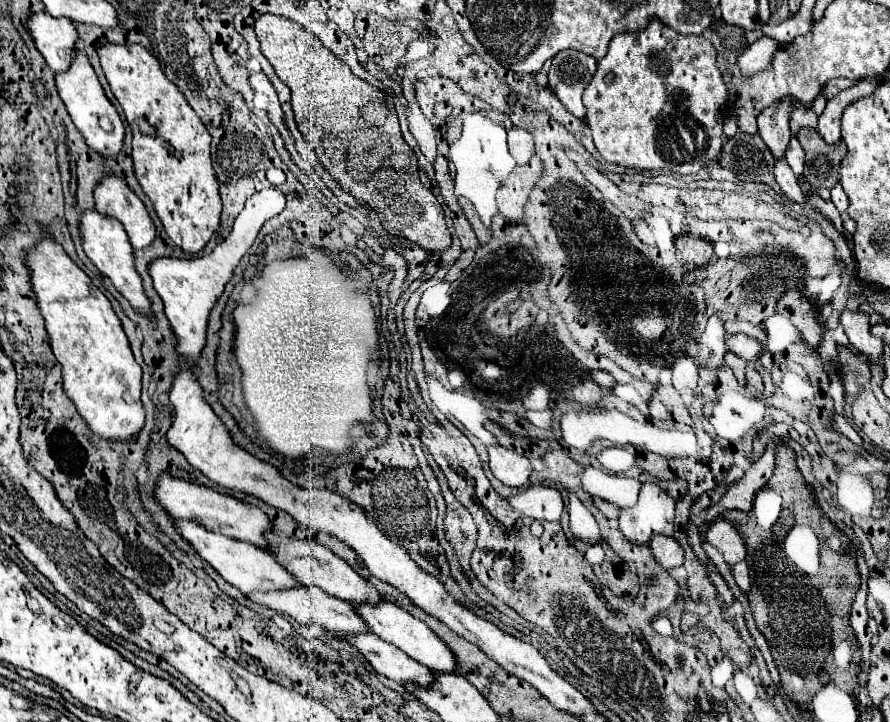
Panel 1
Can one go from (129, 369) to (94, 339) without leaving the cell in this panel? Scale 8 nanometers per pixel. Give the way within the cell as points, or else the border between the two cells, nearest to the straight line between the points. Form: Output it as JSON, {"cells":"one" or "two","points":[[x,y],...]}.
{"cells":"one","points":[[110,358]]}

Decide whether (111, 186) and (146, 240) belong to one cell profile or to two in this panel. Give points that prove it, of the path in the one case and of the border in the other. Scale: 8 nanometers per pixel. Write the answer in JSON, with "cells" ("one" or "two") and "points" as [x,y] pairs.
{"cells":"one","points":[[126,215]]}

